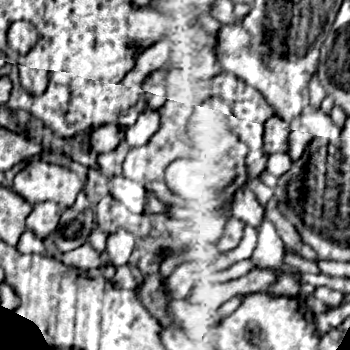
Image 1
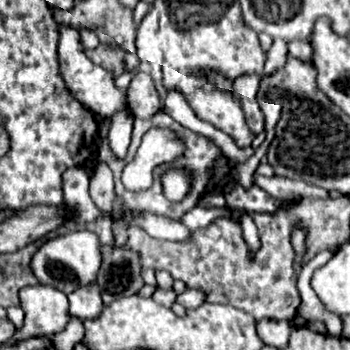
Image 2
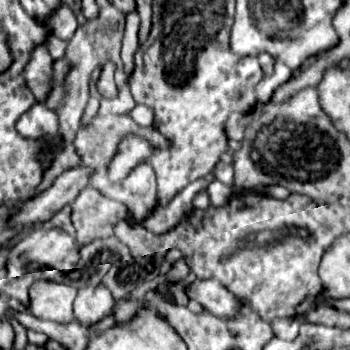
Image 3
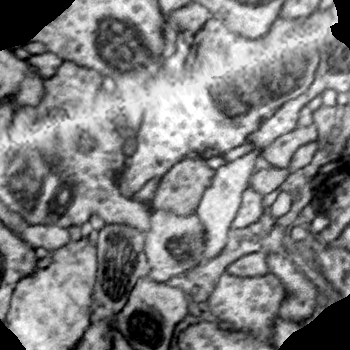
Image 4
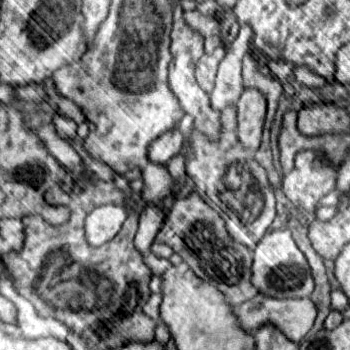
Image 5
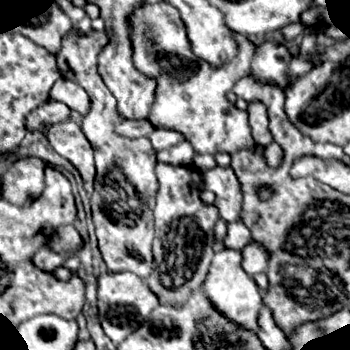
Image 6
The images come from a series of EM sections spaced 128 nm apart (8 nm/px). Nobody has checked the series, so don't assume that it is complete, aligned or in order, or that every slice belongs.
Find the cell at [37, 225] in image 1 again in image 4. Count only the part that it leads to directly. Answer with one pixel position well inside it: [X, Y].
[94, 342]

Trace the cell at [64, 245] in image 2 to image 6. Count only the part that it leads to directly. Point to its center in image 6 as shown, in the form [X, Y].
[126, 302]

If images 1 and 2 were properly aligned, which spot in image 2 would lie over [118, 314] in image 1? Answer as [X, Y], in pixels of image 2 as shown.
[194, 328]

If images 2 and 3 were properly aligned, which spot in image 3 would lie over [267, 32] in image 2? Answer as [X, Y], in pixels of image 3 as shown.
[262, 44]

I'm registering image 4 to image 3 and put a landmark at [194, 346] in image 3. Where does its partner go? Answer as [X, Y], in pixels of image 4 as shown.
[17, 275]

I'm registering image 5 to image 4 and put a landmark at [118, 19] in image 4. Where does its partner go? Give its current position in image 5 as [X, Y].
[10, 145]

